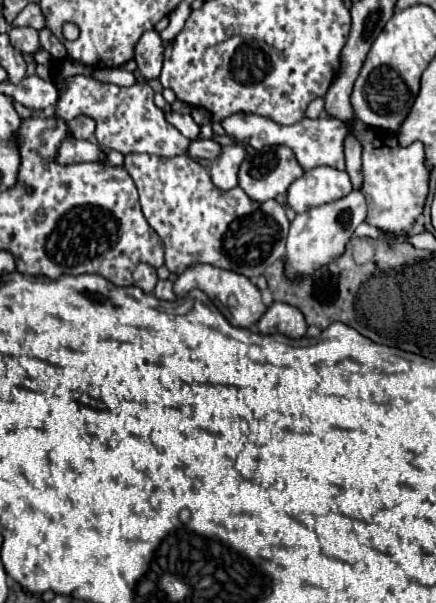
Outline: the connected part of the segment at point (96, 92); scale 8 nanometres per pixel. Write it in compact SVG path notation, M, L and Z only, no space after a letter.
M69 76L65 78L65 92L59 94L55 114L63 120L73 120L77 116L89 116L95 120L95 136L103 148L117 150L121 154L155 154L173 158L187 154L191 144L173 124L165 120L163 110L153 102L153 90L149 84L141 82L131 88L121 88L115 84L101 84L89 76Z

